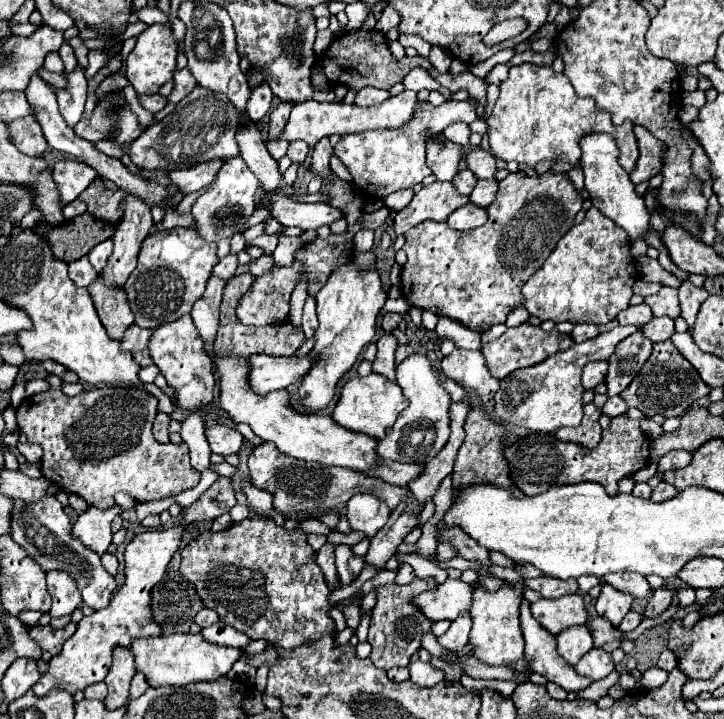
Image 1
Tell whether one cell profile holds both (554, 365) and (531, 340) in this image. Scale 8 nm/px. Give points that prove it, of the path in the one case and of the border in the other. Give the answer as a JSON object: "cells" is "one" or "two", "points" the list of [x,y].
{"cells":"two","points":[[499,381],[511,372],[540,364],[549,356],[572,348],[574,343]]}

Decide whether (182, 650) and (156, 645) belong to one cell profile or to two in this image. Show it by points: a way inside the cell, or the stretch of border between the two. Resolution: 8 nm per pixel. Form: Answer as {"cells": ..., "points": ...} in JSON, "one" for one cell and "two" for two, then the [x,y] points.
{"cells":"one","points":[[182,655],[168,657]]}

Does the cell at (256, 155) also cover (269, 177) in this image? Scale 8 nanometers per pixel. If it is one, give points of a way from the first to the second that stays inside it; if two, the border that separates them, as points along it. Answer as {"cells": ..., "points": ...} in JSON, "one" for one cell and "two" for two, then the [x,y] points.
{"cells":"one","points":[[262,166]]}

